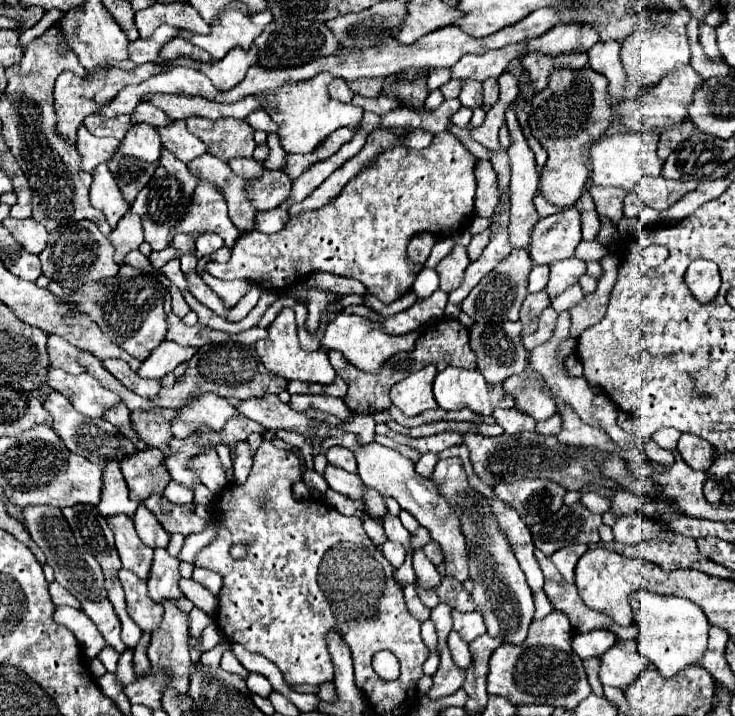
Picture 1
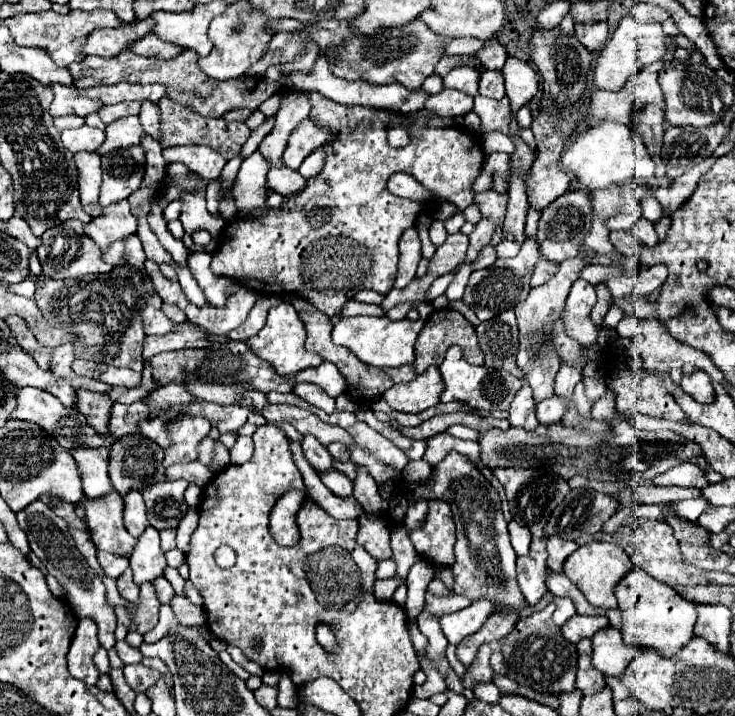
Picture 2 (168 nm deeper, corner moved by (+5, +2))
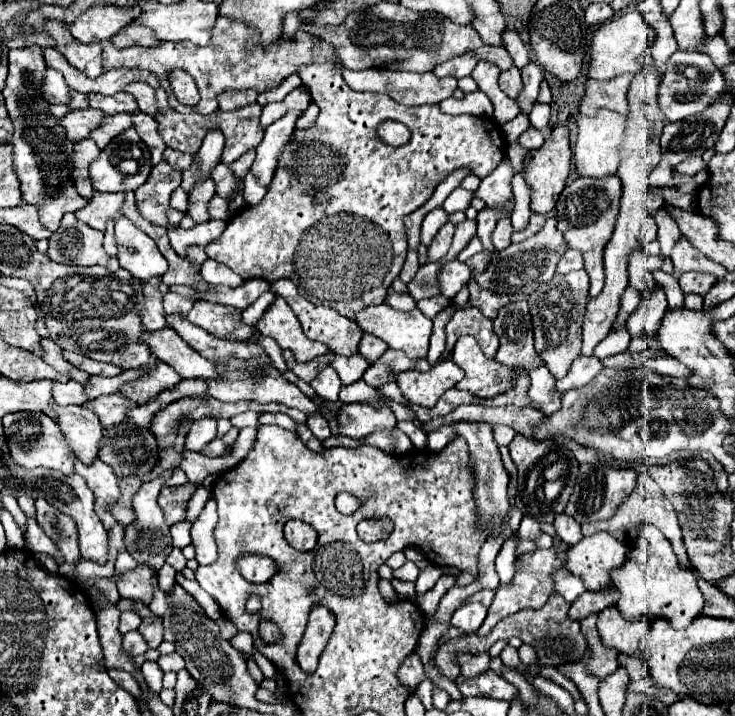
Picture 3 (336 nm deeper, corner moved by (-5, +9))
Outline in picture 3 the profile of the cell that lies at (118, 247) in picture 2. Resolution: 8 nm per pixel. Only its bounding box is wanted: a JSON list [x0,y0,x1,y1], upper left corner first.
[105,222,119,256]

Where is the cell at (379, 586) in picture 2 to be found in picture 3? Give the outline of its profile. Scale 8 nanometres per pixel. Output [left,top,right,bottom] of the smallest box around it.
[379,580,399,602]

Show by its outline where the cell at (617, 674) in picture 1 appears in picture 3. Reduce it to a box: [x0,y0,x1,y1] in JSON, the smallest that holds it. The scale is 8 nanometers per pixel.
[597,606,651,656]

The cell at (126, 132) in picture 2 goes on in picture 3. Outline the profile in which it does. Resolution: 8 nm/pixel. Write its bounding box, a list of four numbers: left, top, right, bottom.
[91,112,133,148]

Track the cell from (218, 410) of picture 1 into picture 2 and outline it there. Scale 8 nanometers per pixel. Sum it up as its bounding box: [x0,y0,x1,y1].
[145,381,195,417]

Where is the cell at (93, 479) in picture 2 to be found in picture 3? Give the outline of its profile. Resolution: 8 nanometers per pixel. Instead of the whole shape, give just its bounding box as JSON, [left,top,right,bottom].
[53,402,103,466]

